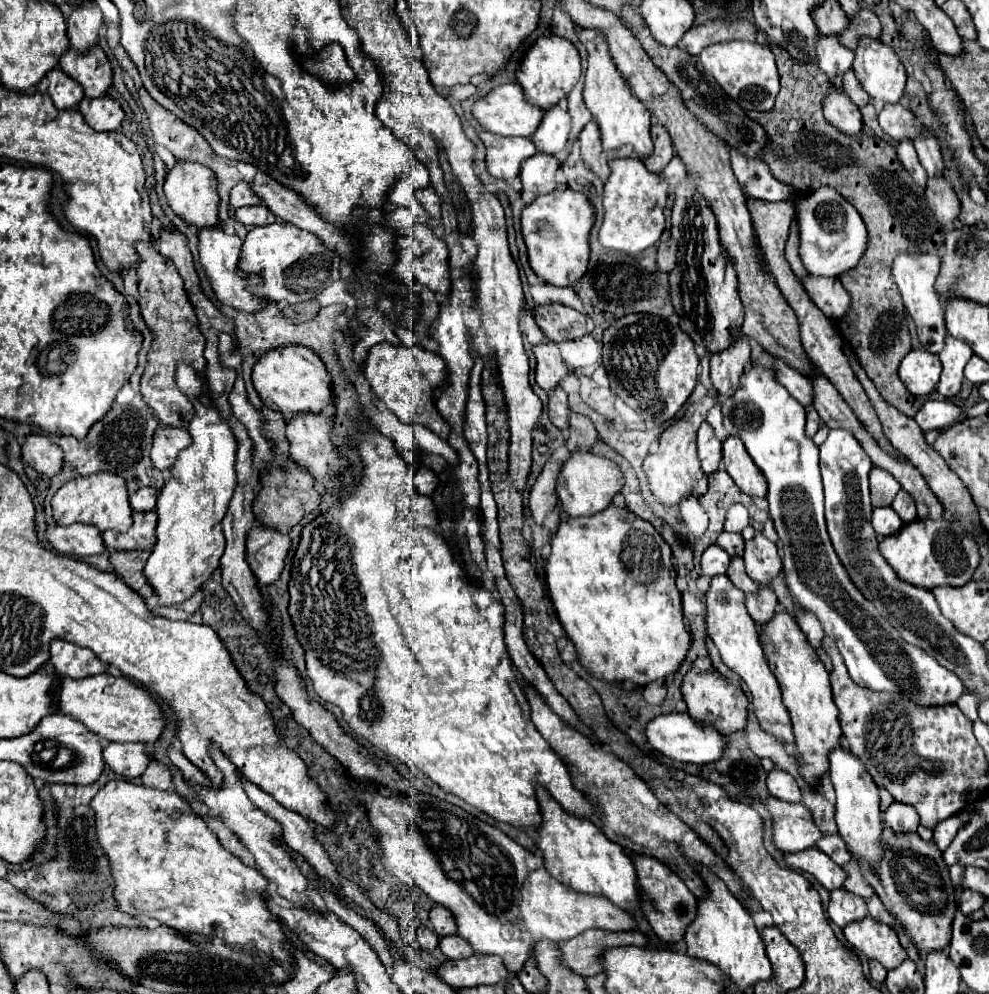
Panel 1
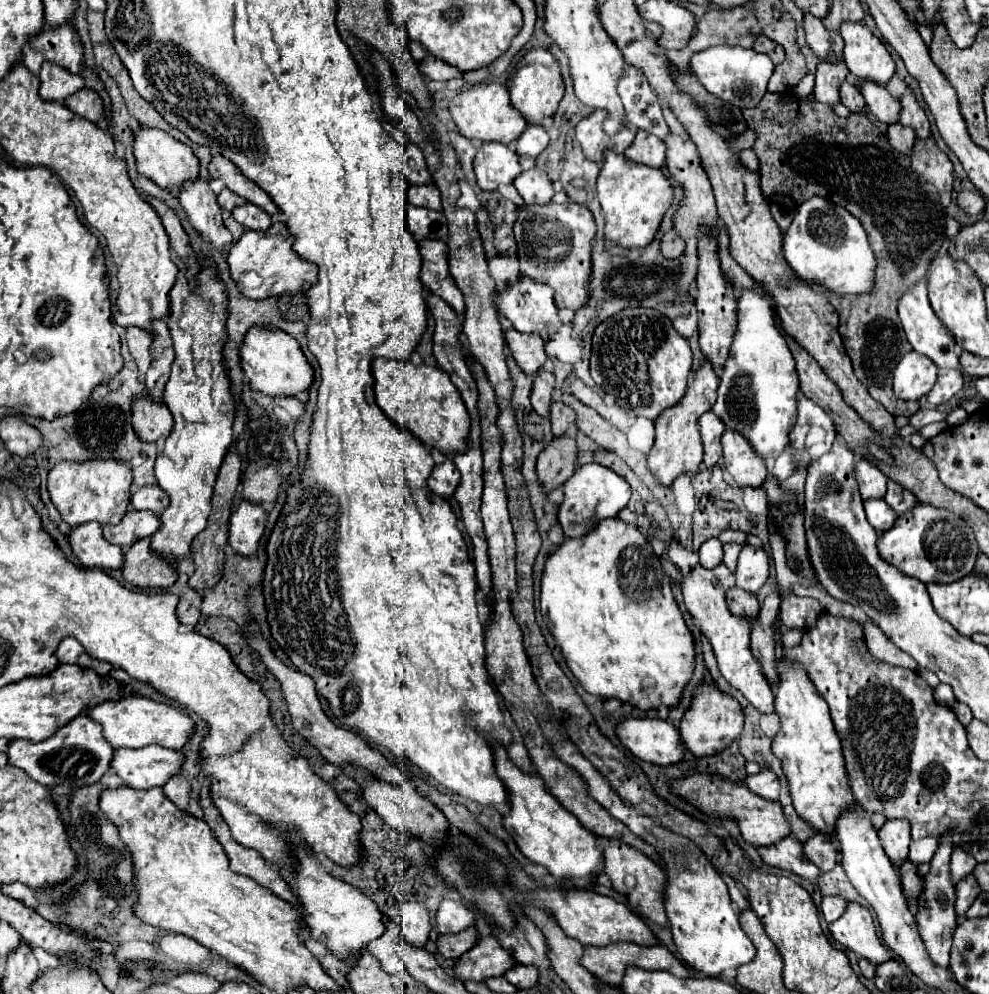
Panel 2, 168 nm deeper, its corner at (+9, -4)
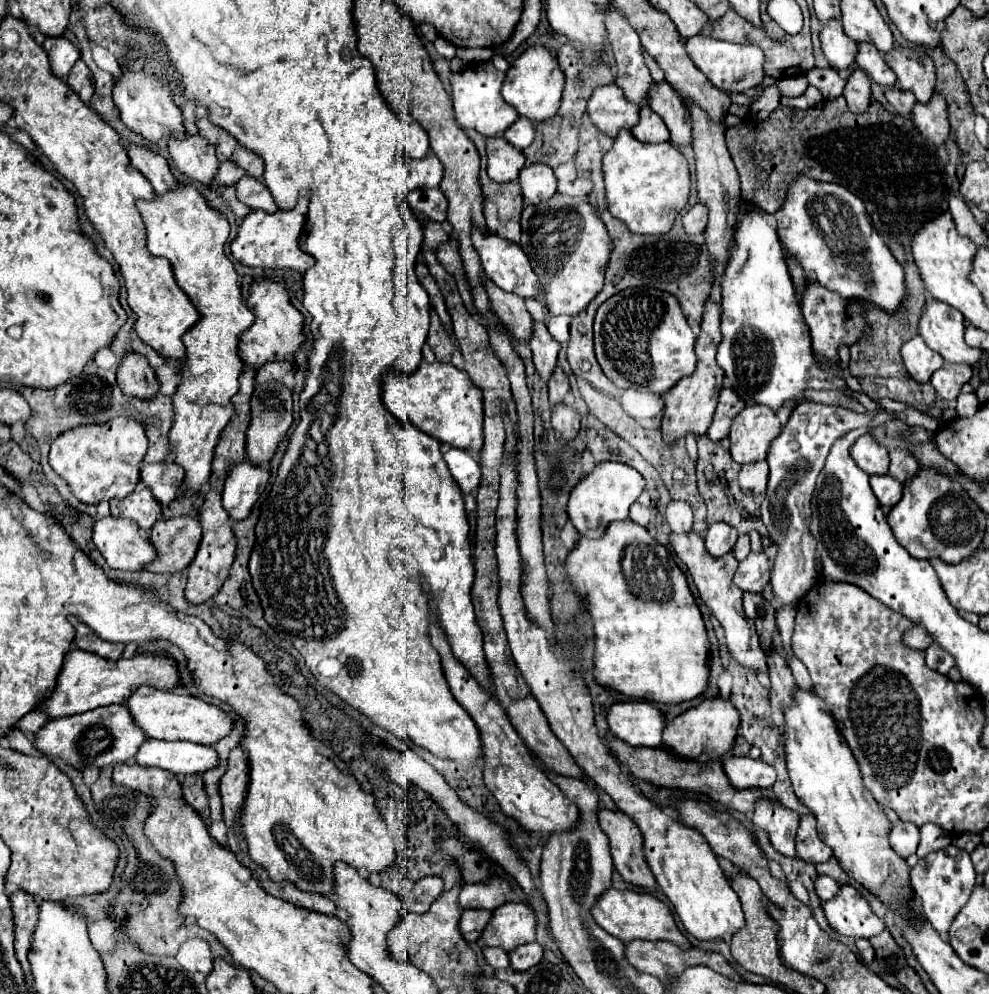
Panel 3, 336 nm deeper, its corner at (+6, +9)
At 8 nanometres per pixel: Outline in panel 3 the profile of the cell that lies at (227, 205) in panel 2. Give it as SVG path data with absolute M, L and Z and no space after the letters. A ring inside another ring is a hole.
M222 161L220 169L214 175L214 183L220 187L226 187L230 183L236 183L242 175L244 175L244 171L234 161Z

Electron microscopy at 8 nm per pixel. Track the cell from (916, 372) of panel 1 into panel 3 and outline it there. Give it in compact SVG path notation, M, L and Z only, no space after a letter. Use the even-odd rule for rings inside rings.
M916 335L914 339L902 345L902 359L904 359L908 373L918 383L928 383L932 373L940 369L944 363L944 359L936 351L932 351L920 335Z

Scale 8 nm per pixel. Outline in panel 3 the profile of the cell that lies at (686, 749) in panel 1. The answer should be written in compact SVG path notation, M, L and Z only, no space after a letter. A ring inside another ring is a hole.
M646 701L614 703L608 709L610 731L630 745L662 747L662 729L666 725L664 715Z

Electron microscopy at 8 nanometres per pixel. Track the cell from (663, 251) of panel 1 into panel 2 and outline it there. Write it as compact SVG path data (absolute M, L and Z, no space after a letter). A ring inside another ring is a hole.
M669 230L663 238L661 238L661 254L669 260L675 260L683 254L685 250L685 244L681 242L681 238L677 238L675 230Z

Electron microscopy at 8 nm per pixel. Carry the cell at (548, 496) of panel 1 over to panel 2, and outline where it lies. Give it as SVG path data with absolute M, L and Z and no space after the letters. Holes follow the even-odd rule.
M555 438L551 444L547 444L537 458L537 478L543 494L551 494L569 478L569 474L573 474L575 460L577 446L573 438Z

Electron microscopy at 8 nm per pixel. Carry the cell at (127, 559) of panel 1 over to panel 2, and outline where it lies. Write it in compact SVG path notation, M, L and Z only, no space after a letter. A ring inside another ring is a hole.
M143 538L123 554L121 574L133 588L171 588L177 580L177 572L169 562L157 558L149 550L149 544L151 538Z

